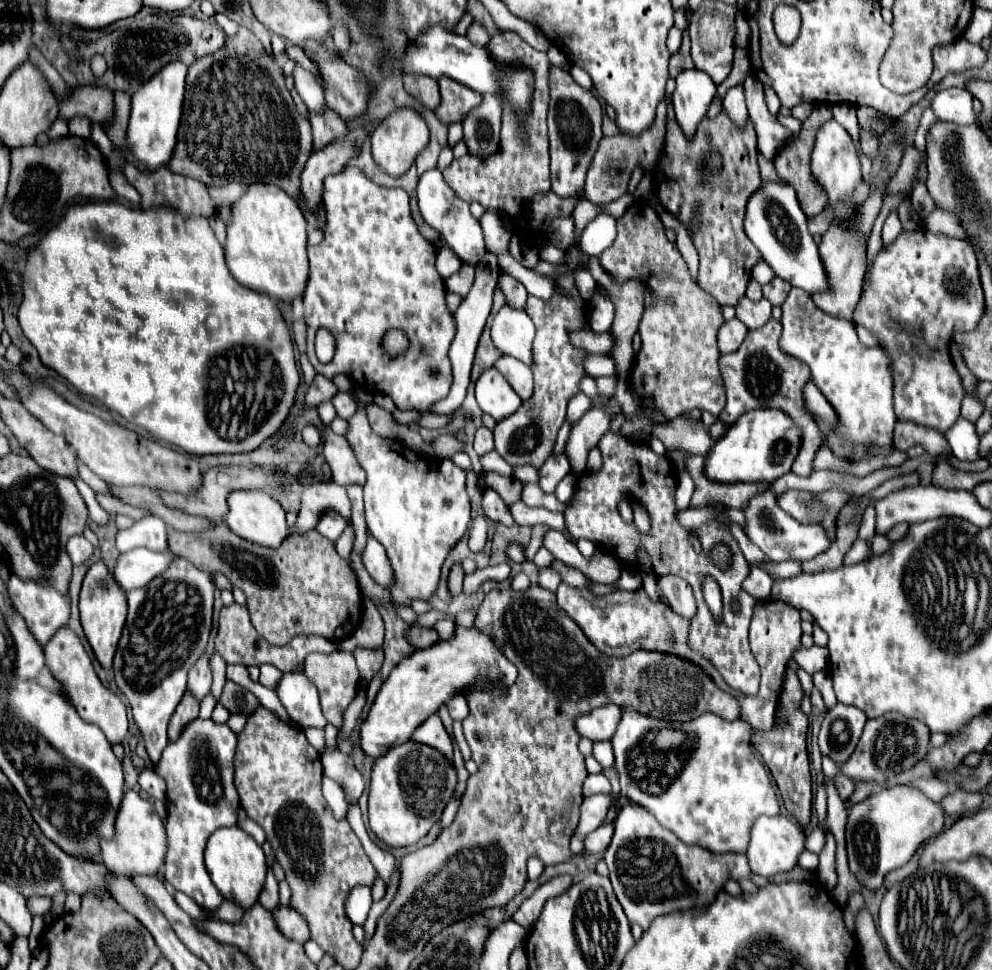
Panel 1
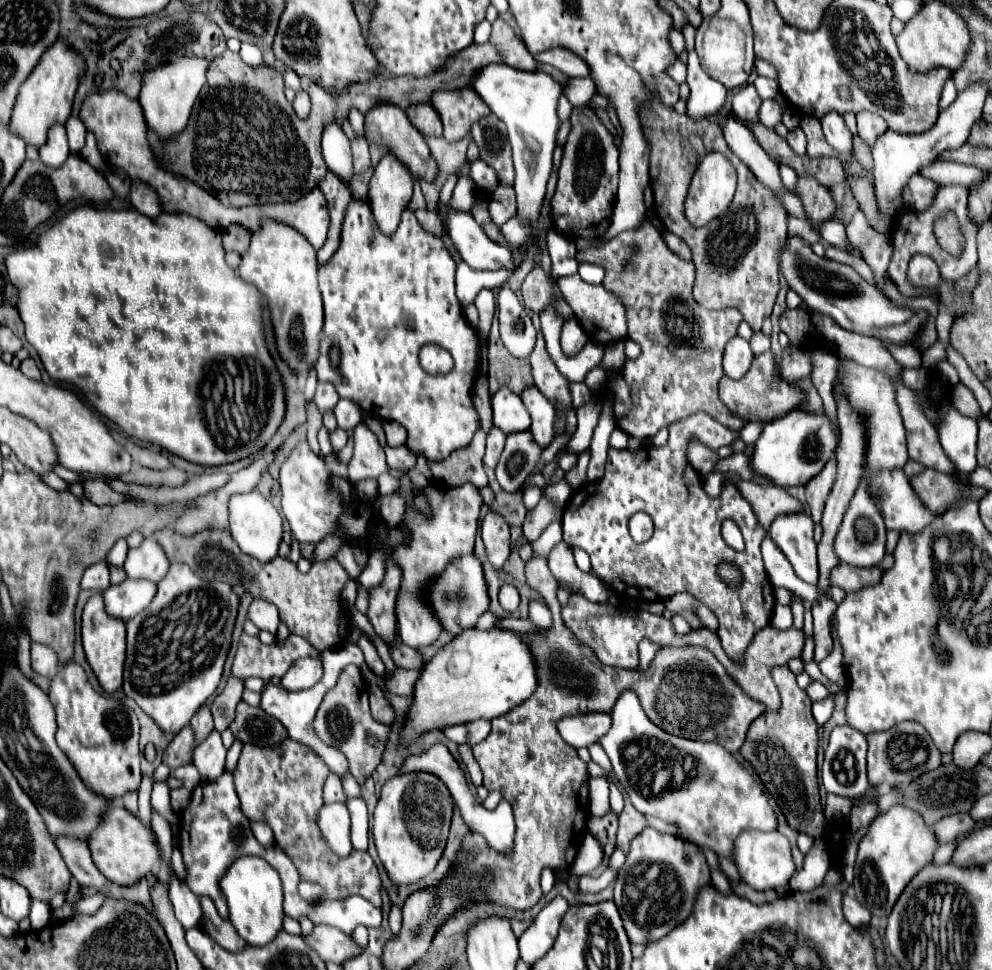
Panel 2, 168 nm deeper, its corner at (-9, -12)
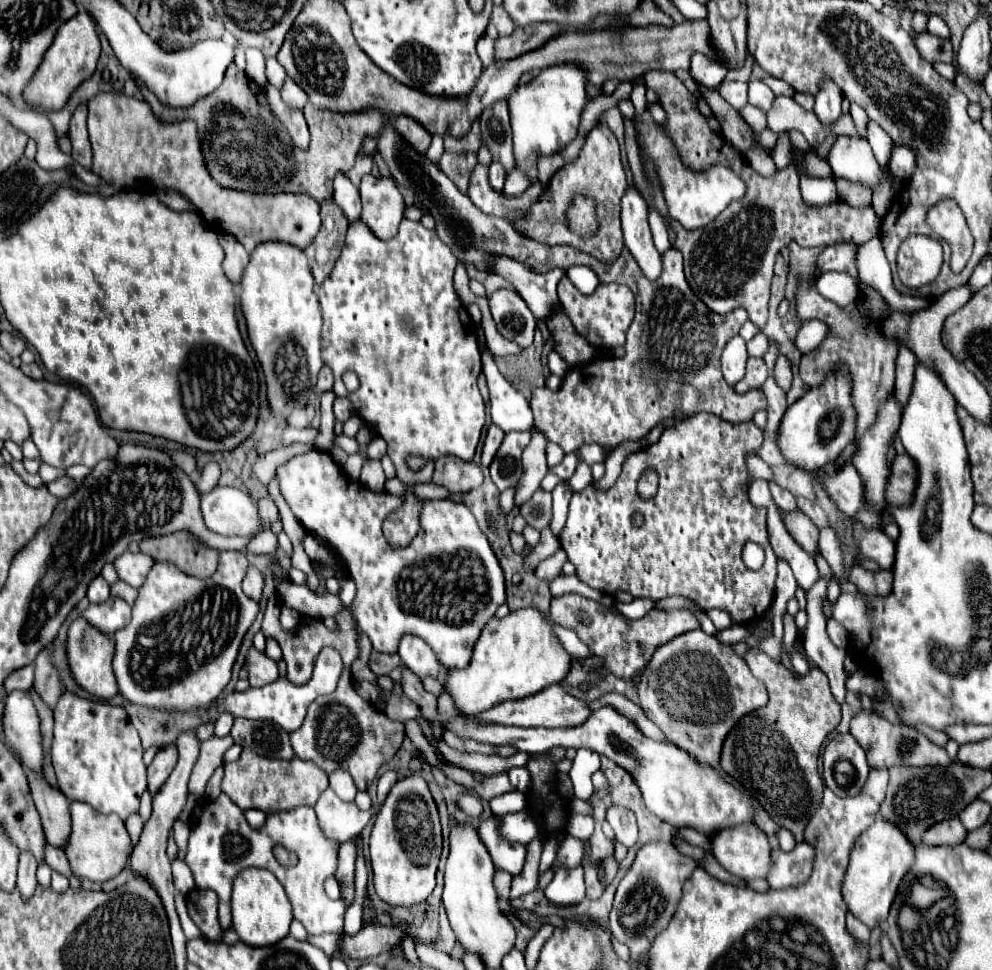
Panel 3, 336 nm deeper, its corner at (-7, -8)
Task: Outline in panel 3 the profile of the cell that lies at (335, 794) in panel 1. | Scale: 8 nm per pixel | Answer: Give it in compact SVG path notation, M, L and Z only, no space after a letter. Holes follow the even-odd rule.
M220 794L216 800L208 800L206 804L202 804L200 816L190 830L188 852L184 860L194 874L196 888L202 890L210 888L218 894L220 900L218 916L220 916L220 926L224 930L228 930L232 924L230 892L232 892L234 876L242 868L258 866L274 872L276 878L282 882L290 898L294 918L304 924L308 934L326 934L326 932L340 934L348 906L344 904L344 900L330 900L324 892L324 880L332 876L338 868L338 848L340 844L324 834L314 808L310 806L300 806L292 812L270 814L266 824L260 830L254 830L246 822L244 812L226 794ZM276 846L296 852L300 856L298 864L282 866L274 856Z

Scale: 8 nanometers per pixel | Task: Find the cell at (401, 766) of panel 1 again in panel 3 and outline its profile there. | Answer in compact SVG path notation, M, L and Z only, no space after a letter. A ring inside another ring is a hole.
M418 774L398 780L388 792L380 812L376 814L370 834L370 860L374 870L376 894L392 906L410 906L414 902L426 900L436 886L440 852L440 816L428 782Z

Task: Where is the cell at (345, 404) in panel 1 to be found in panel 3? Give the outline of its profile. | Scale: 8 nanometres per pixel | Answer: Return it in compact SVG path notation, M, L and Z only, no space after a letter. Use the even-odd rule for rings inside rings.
M336 398L334 400L334 416L336 416L338 422L346 422L350 416L354 416L354 408L352 408L350 400Z

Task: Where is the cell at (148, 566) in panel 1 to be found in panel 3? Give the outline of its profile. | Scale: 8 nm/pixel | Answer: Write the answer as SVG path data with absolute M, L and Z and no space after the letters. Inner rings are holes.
M110 596L102 604L90 604L82 616L90 620L90 624L94 624L98 630L112 636L118 628L124 628L130 622L132 608L124 598Z

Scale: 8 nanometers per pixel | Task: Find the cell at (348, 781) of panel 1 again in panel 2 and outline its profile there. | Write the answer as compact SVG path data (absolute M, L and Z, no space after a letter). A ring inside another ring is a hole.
M348 798L350 810L350 840L352 848L367 850L369 840L369 817L366 812L366 802L362 798Z

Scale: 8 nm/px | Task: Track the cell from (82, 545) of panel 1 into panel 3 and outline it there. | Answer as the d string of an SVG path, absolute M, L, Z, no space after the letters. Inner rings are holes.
M102 574L96 576L96 578L90 582L86 596L88 596L90 602L102 602L102 600L106 600L106 598L110 596L110 586L108 586L108 582L104 580Z

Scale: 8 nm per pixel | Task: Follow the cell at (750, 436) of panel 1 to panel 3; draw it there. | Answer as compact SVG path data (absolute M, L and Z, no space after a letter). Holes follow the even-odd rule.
M838 368L826 378L826 384L810 388L798 402L788 406L778 428L778 450L794 468L818 472L850 444L854 438L854 406L850 400L850 374Z

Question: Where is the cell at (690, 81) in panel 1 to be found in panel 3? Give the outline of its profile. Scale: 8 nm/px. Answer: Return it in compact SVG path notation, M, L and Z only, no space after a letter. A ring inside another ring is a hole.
M694 52L690 58L690 76L702 88L718 88L726 76L726 68L722 68L722 64L714 64L714 60L704 54Z

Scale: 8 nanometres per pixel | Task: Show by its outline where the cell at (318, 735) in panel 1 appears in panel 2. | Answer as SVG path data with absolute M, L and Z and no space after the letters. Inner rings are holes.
M330 774L326 780L326 786L324 786L324 804L334 804L334 802L346 804L346 794L344 794L344 788L338 782L336 774Z

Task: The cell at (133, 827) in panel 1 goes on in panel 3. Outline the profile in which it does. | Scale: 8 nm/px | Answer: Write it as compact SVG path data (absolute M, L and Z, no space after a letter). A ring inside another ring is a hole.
M72 802L72 834L70 834L70 848L66 848L66 856L72 866L72 874L78 878L88 878L92 882L106 882L118 876L130 864L132 840L124 822L114 814L102 814L90 804Z

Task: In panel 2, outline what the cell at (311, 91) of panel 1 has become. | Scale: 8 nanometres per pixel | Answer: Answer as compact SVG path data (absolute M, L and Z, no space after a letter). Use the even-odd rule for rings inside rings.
M328 124L322 136L322 154L332 174L336 174L340 180L346 180L346 184L352 184L354 168L352 168L352 152L350 142L342 128L336 124Z

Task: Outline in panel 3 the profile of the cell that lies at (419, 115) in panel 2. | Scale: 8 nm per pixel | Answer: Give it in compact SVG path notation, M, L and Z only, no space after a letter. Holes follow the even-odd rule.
M400 114L394 122L394 126L398 128L398 132L402 132L402 136L406 136L406 140L410 140L410 144L414 144L414 148L418 148L418 152L426 154L430 142L432 142L432 134L414 118Z

